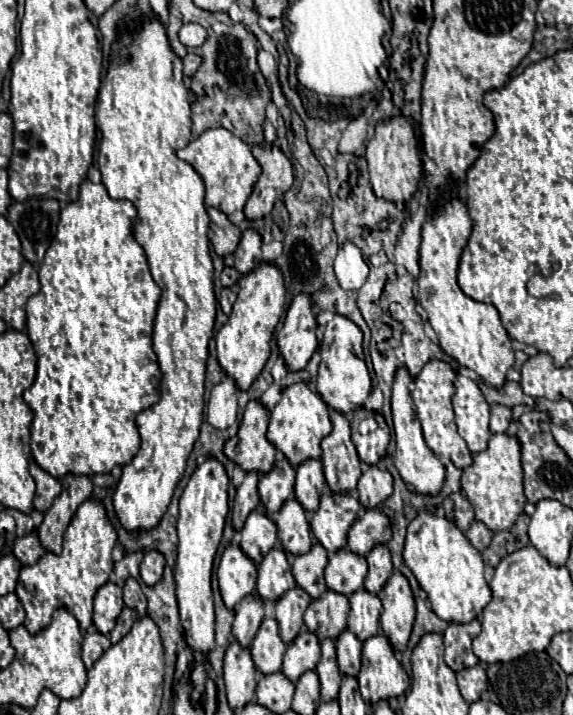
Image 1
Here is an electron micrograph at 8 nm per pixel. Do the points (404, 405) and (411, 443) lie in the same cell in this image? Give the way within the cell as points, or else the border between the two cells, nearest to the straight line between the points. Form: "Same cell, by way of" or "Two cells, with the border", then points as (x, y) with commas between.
Same cell, by way of (398, 425)

